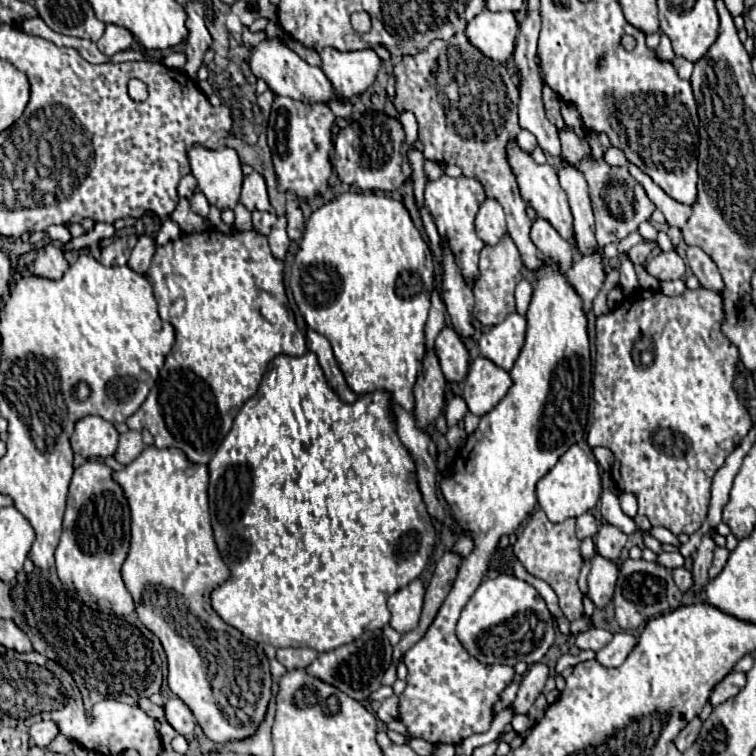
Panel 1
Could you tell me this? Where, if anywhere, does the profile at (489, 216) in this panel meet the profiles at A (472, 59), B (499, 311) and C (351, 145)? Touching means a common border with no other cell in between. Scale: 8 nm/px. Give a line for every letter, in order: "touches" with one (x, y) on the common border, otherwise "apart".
A: touches (502, 208)
B: touches (495, 242)
C: apart

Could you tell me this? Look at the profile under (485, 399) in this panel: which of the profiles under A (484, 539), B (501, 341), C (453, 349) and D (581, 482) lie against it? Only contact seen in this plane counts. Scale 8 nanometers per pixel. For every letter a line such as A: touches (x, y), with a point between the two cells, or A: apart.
A: touches (502, 397)
B: touches (494, 363)
C: touches (467, 371)
D: apart

